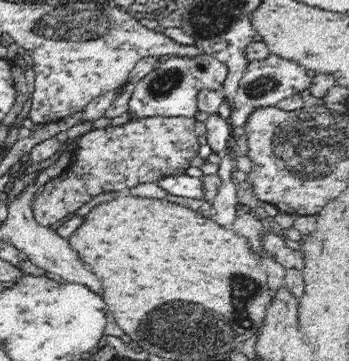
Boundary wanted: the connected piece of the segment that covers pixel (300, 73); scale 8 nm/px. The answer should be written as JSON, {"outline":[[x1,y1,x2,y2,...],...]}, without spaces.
{"outline":[[270,53,266,58,253,60,248,63,240,79,238,90,232,98,231,115,229,123,232,126,243,126,254,110,262,106,275,106,280,100,288,96,298,95,312,84,312,78,306,75,306,69,293,60,284,60,277,54]]}

